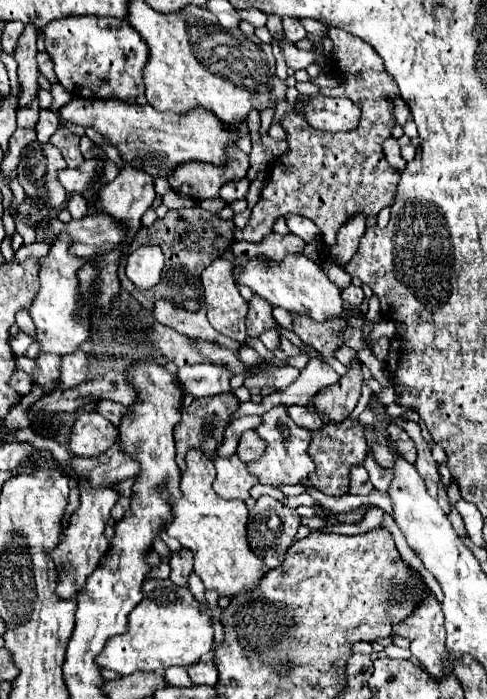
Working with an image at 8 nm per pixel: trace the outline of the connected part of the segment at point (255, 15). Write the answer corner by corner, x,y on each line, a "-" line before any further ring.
238,10
240,18
250,22
252,26
264,26
266,24
266,14
262,14
260,10

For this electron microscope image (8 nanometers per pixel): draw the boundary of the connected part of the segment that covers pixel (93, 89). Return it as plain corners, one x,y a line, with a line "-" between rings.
60,18
58,22
50,22
44,30
46,52
54,60
54,72
60,84
78,98
136,98
144,94
144,66
148,62
150,50
144,38
122,18

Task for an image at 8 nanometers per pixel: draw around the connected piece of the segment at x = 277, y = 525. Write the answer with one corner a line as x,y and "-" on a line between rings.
260,496
256,506
248,514
248,526
246,526
246,530
248,530
248,544
250,544
252,552
258,558
262,558
262,562
268,568
276,568
276,566
282,564
282,558
284,558
286,550
294,544
294,536
296,536
298,526
300,526
300,518
298,518
294,508
286,508
276,498

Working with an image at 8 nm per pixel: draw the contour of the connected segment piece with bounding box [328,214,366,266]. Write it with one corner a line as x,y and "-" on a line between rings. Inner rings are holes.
354,214
340,228
340,232
338,232
338,244
328,250
332,258
338,258
338,262
342,262
342,266
346,264
346,260
350,260
356,254
358,242
364,236
364,222
366,222
364,214

